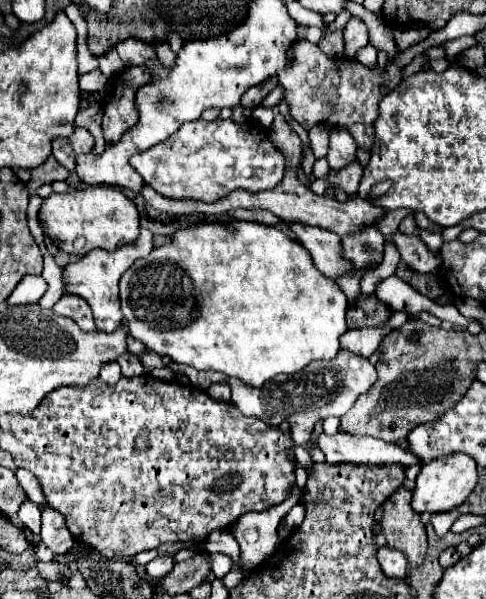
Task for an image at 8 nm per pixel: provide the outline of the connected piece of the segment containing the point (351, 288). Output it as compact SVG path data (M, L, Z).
M353 271L353 273L349 273L349 275L343 275L343 277L339 277L337 279L337 285L341 287L341 291L347 295L347 301L349 301L349 305L353 307L355 305L355 299L359 299L359 273L357 271Z

